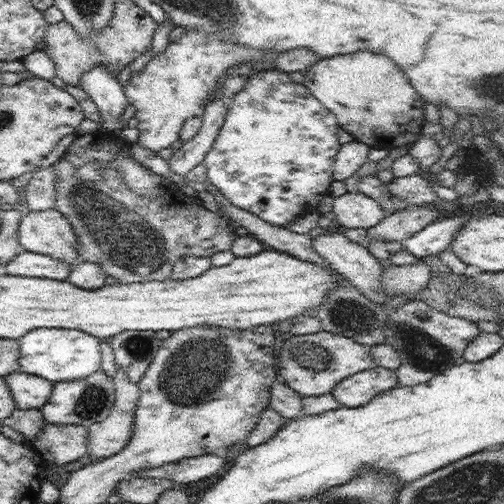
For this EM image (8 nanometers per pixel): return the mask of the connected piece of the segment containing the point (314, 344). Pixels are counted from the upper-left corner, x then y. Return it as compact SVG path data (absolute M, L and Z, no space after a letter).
M324 330L292 335L284 341L278 355L281 381L293 388L301 397L331 393L332 389L345 378L377 365L369 349L359 342Z

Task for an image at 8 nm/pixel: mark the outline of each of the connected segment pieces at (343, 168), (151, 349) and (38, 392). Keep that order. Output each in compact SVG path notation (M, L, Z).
M356 140L341 146L338 155L335 157L333 181L346 182L364 164L370 162L368 159L370 150L370 146Z
M125 330L109 340L118 367L126 371L127 377L138 383L148 370L161 340L157 331Z
M20 370L10 373L4 379L20 410L39 409L44 406L54 386L49 380Z

